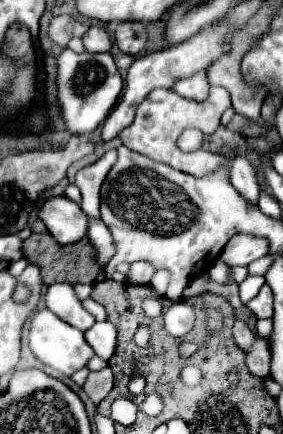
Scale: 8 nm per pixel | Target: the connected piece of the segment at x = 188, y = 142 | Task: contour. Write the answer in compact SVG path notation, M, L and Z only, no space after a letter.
M188 128L188 130L182 132L182 136L178 140L178 146L184 152L196 152L196 150L202 148L202 142L204 142L204 134L196 128Z

